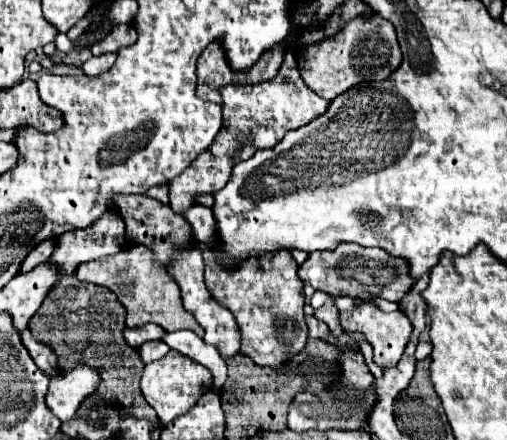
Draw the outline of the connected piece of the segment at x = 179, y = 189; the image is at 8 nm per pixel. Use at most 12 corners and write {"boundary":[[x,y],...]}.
{"boundary":[[287,52],[273,80],[221,90],[221,132],[169,182],[185,214],[233,164],[325,112]]}

